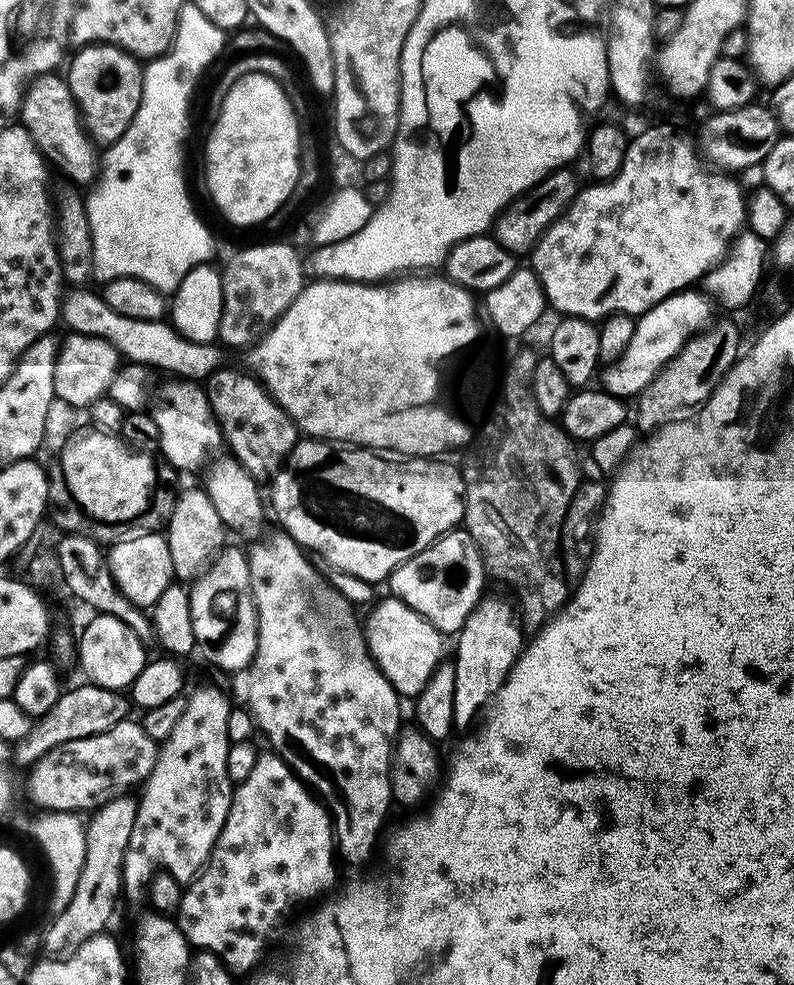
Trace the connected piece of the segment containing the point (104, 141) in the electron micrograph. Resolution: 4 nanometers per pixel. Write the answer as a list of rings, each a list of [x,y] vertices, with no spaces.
[[[97,42],[83,45],[80,52],[72,60],[72,69],[66,72],[68,89],[72,91],[72,96],[76,100],[76,106],[80,110],[85,128],[88,129],[89,136],[97,145],[107,146],[113,144],[130,126],[134,114],[140,105],[142,98],[142,64],[137,57],[124,48],[119,48],[116,44],[105,44]]]

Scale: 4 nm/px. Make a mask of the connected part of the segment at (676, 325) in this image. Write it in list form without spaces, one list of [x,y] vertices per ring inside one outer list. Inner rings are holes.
[[[696,291],[675,292],[635,321],[633,336],[624,352],[603,369],[603,391],[621,398],[636,395],[639,397],[663,370],[665,364],[680,353],[688,339],[709,327],[711,320],[708,319],[712,316],[712,308],[714,309],[713,301],[703,291]]]

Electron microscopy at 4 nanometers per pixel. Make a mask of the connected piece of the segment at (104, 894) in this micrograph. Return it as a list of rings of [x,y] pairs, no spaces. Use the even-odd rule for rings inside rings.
[[[120,794],[93,811],[92,822],[86,831],[86,856],[76,892],[64,915],[51,922],[42,937],[50,954],[69,951],[92,936],[101,935],[114,912],[116,898],[123,887],[124,854],[133,833],[137,799],[130,794]]]

